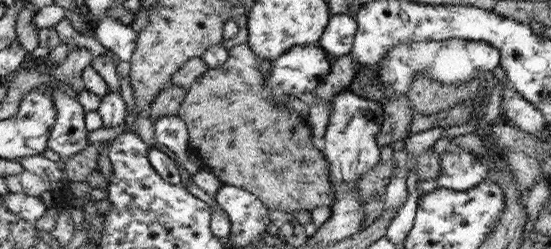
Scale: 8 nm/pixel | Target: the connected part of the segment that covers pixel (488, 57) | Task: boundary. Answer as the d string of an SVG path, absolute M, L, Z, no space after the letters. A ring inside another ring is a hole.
M443 39L443 41L412 41L411 44L402 44L395 47L383 57L379 74L381 80L387 82L397 97L409 94L414 85L415 77L426 75L447 86L462 85L463 82L478 79L482 71L493 71L501 65L501 53L493 44L483 40Z

